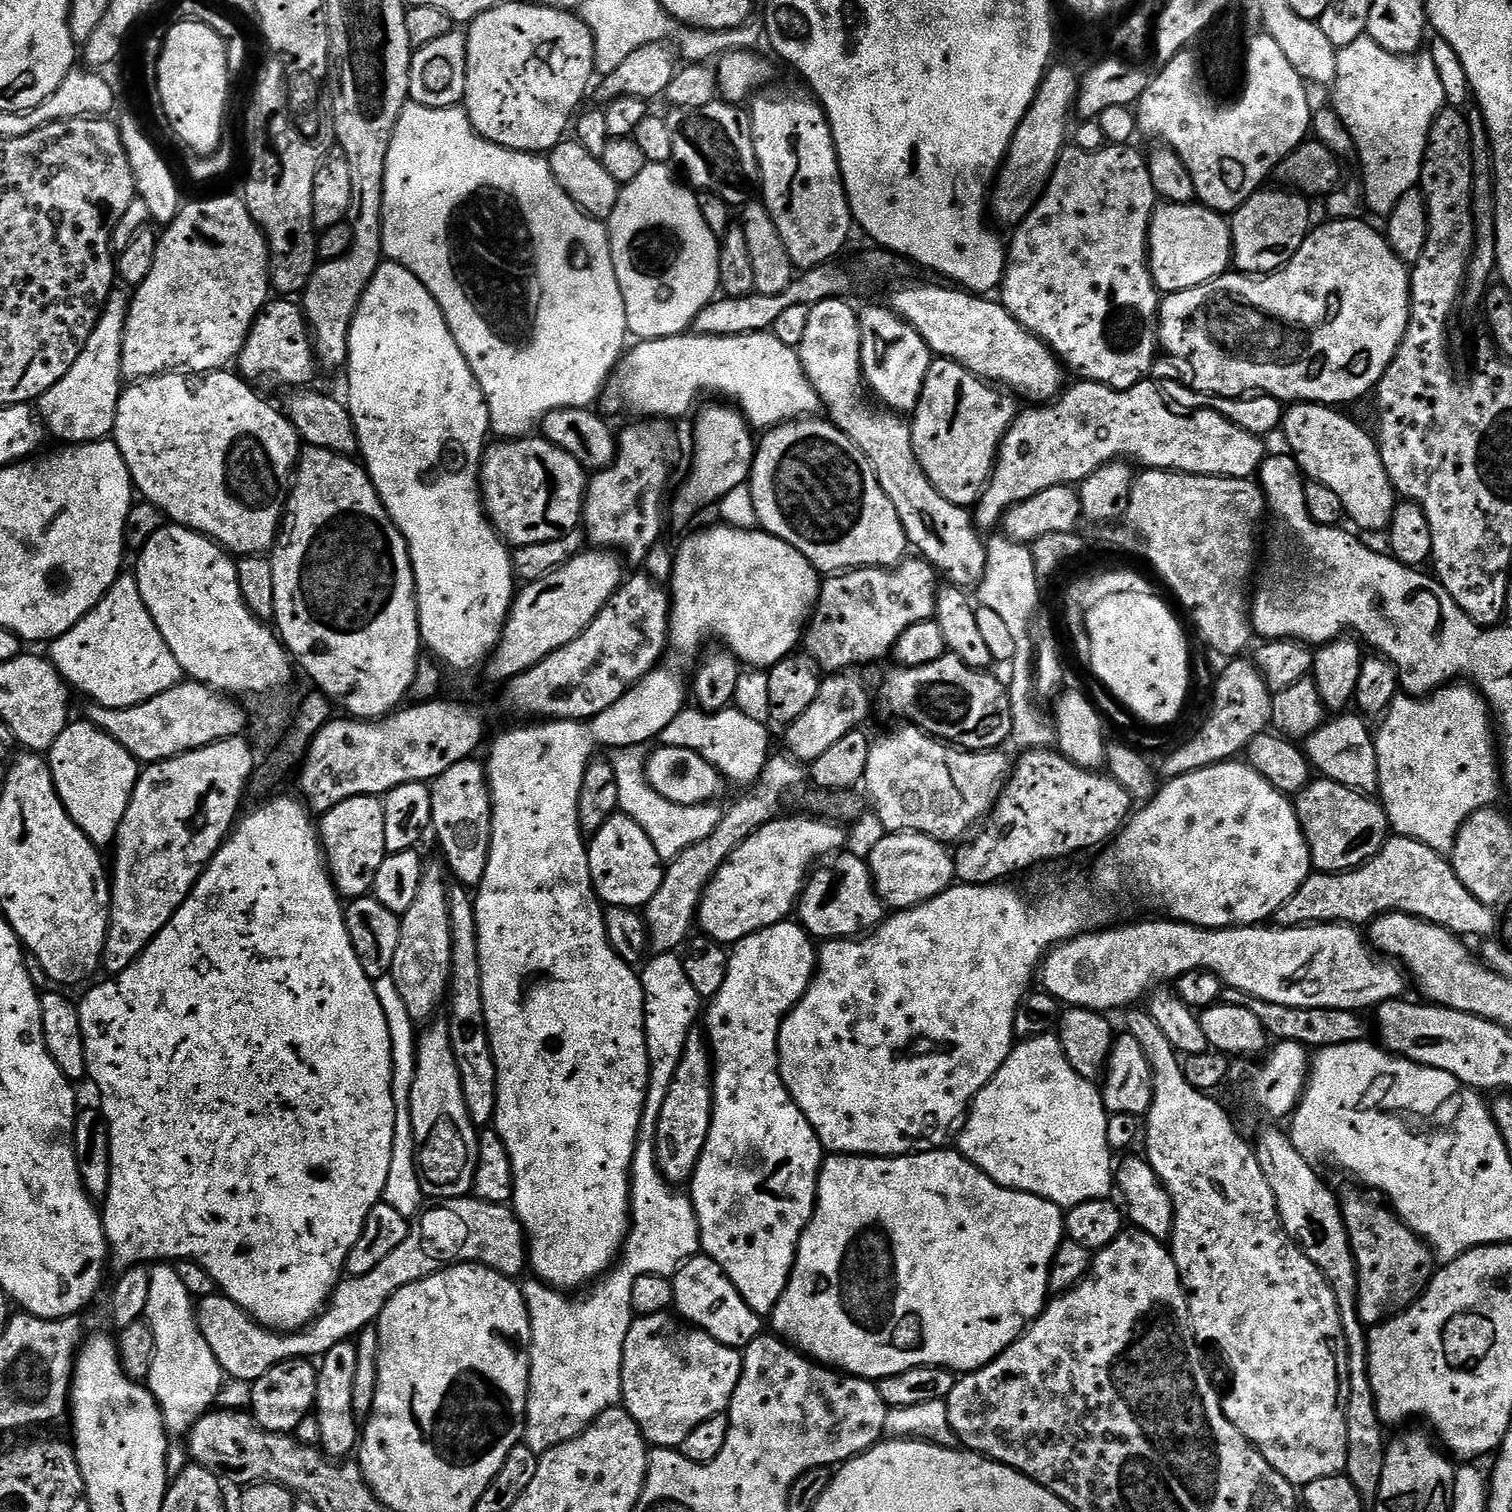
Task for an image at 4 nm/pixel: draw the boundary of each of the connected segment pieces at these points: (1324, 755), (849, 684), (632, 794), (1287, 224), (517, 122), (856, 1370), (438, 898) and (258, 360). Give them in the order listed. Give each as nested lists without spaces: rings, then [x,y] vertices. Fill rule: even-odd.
[[[1340,714],[1329,719],[1306,741],[1309,765],[1325,780],[1333,780],[1355,792],[1372,794],[1377,791],[1376,742],[1363,715]]]
[[[840,670],[835,674],[825,675],[821,679],[818,698],[814,698],[814,702],[810,702],[809,708],[793,724],[789,724],[783,729],[784,744],[788,747],[785,748],[787,755],[793,756],[795,760],[799,760],[805,766],[811,765],[812,761],[819,758],[833,742],[839,742],[844,735],[857,731],[863,725],[860,723],[868,716],[868,688],[855,676],[856,674],[852,670]]]
[[[624,750],[620,757],[612,760],[614,774],[618,782],[619,811],[629,816],[654,842],[654,850],[658,850],[661,861],[667,862],[675,858],[679,852],[686,850],[691,844],[702,842],[718,826],[721,809],[715,803],[695,804],[694,806],[678,806],[674,802],[666,802],[662,794],[658,794],[648,786],[648,779],[643,767],[632,761],[631,751]]]
[[[1284,191],[1288,192],[1255,192],[1242,207],[1231,213],[1232,264],[1237,273],[1259,278],[1269,272],[1279,272],[1288,265],[1290,258],[1294,258],[1308,236],[1308,219],[1312,216],[1309,201],[1295,191]]]
[[[502,2],[497,8],[486,10],[477,20],[467,25],[466,35],[468,37],[468,73],[466,74],[466,94],[462,101],[462,107],[470,118],[472,129],[482,138],[486,138],[491,144],[497,144],[515,152],[530,152],[533,154],[551,152],[561,140],[565,139],[567,132],[564,131],[567,128],[569,131],[570,125],[581,107],[580,99],[587,92],[589,95],[590,85],[593,83],[592,76],[594,77],[596,72],[594,40],[583,20],[580,19],[575,11],[563,8],[547,8],[539,2],[532,2],[532,4],[508,4],[508,2]]]
[[[920,1150],[915,1154],[906,1156],[846,1156],[843,1154],[832,1154],[825,1159],[820,1166],[820,1181],[818,1182],[818,1194],[816,1195],[816,1213],[812,1215],[812,1221],[806,1226],[806,1230],[800,1235],[800,1241],[796,1247],[796,1257],[792,1263],[792,1273],[788,1276],[788,1285],[784,1293],[772,1310],[770,1323],[772,1323],[771,1331],[779,1336],[781,1340],[795,1346],[805,1356],[811,1358],[815,1363],[825,1366],[831,1366],[833,1369],[839,1370],[849,1376],[863,1376],[865,1380],[879,1382],[882,1378],[886,1378],[890,1374],[902,1374],[902,1370],[910,1370],[918,1366],[926,1366],[931,1364],[938,1368],[950,1368],[957,1374],[967,1374],[975,1372],[977,1368],[985,1368],[991,1360],[996,1360],[1006,1351],[1012,1343],[1024,1333],[1032,1321],[1040,1317],[1044,1311],[1045,1304],[1050,1299],[1048,1290],[1048,1274],[1050,1266],[1054,1262],[1054,1254],[1058,1250],[1058,1246],[1066,1238],[1064,1230],[1065,1209],[1060,1208],[1054,1202],[1050,1202],[1046,1198],[1038,1198],[1034,1194],[1026,1194],[1025,1192],[1015,1192],[1013,1188],[1004,1188],[998,1182],[994,1182],[980,1168],[974,1167],[965,1156],[961,1156],[959,1151],[944,1152],[948,1150]]]
[[[425,863],[422,882],[418,882],[418,898],[414,898],[410,910],[400,916],[398,950],[394,953],[394,966],[390,973],[394,986],[398,986],[398,994],[402,994],[402,1002],[406,1002],[406,1010],[410,1010],[410,1018],[417,1022],[431,1021],[440,1003],[443,1005],[449,995],[452,948],[447,900],[449,881],[445,869],[437,864]]]
[[[272,298],[262,306],[239,356],[234,361],[239,375],[245,381],[273,380],[276,384],[289,384],[292,390],[300,390],[318,373],[316,351],[312,349],[312,334],[303,307],[292,298]]]

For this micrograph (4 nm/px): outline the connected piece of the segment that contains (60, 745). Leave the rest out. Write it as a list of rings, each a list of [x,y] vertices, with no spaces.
[[[69,722],[58,734],[54,746],[47,753],[48,766],[52,770],[52,781],[56,787],[56,792],[60,795],[60,801],[68,816],[80,827],[82,834],[90,838],[90,842],[97,848],[107,849],[116,838],[116,831],[126,814],[126,806],[130,806],[130,798],[134,794],[134,786],[138,782],[142,768],[134,757],[110,734],[106,734],[102,729],[96,728],[87,722]]]

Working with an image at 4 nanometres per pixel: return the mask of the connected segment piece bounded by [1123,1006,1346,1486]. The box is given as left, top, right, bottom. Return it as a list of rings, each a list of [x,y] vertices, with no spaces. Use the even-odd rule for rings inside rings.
[[[1132,1006],[1123,1013],[1127,1035],[1133,1036],[1142,1046],[1142,1054],[1146,1054],[1146,1062],[1150,1062],[1152,1071],[1152,1105],[1146,1113],[1146,1123],[1142,1128],[1142,1148],[1146,1153],[1148,1165],[1158,1174],[1164,1184],[1164,1189],[1170,1194],[1174,1206],[1174,1222],[1170,1237],[1170,1251],[1174,1262],[1178,1266],[1178,1274],[1184,1283],[1184,1290],[1188,1294],[1188,1319],[1190,1331],[1197,1341],[1213,1344],[1220,1351],[1228,1372],[1232,1375],[1232,1389],[1222,1396],[1224,1413],[1240,1433],[1294,1486],[1303,1486],[1310,1482],[1318,1482],[1318,1478],[1330,1478],[1344,1472],[1346,1466],[1346,1418],[1342,1403],[1342,1361],[1344,1359],[1344,1331],[1341,1328],[1340,1311],[1336,1306],[1336,1299],[1328,1280],[1318,1268],[1302,1254],[1302,1250],[1286,1234],[1282,1222],[1276,1215],[1274,1190],[1270,1190],[1270,1182],[1266,1182],[1266,1174],[1262,1174],[1262,1166],[1258,1166],[1255,1147],[1240,1137],[1234,1121],[1228,1117],[1228,1112],[1215,1100],[1215,1095],[1200,1092],[1190,1082],[1186,1082],[1184,1065],[1176,1048],[1162,1034],[1162,1026],[1154,1022],[1154,1018],[1147,1010],[1140,1006]]]

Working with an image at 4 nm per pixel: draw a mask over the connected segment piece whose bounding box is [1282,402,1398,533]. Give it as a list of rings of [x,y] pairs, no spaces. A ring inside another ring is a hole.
[[[1296,402],[1291,405],[1285,411],[1284,419],[1282,421],[1282,433],[1284,432],[1284,440],[1288,443],[1287,451],[1290,453],[1293,460],[1296,461],[1297,466],[1300,467],[1301,473],[1308,480],[1317,480],[1322,482],[1326,486],[1330,486],[1330,490],[1334,490],[1334,494],[1338,494],[1339,500],[1342,502],[1344,507],[1345,517],[1350,521],[1353,520],[1360,528],[1365,528],[1368,532],[1380,532],[1383,533],[1387,529],[1388,523],[1392,520],[1392,511],[1396,508],[1398,503],[1398,497],[1392,488],[1392,483],[1390,478],[1386,474],[1386,466],[1382,466],[1382,458],[1380,457],[1380,446],[1379,443],[1374,439],[1373,433],[1372,436],[1364,428],[1359,428],[1354,421],[1351,420],[1348,416],[1343,416],[1343,411],[1337,410],[1335,407],[1329,406],[1327,404],[1317,404],[1315,402]]]

